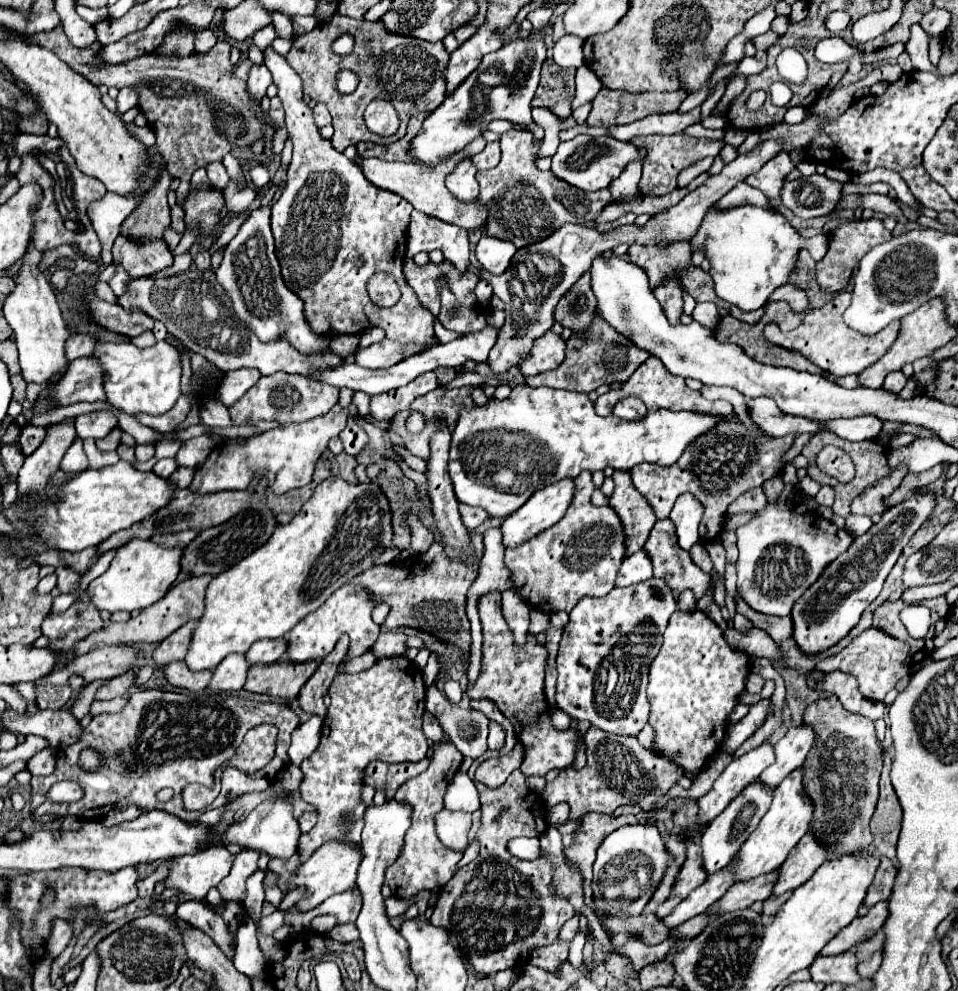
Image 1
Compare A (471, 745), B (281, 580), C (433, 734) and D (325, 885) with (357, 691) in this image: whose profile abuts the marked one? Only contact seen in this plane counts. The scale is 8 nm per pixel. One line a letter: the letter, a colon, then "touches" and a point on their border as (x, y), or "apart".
A: touches (424, 699)
B: apart
C: touches (421, 725)
D: touches (331, 841)

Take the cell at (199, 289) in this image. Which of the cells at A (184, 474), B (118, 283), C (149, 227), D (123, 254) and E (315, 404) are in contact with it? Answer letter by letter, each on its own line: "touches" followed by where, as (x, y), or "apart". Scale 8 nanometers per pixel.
A: apart
B: touches (126, 287)
C: apart
D: touches (140, 277)
E: touches (287, 373)

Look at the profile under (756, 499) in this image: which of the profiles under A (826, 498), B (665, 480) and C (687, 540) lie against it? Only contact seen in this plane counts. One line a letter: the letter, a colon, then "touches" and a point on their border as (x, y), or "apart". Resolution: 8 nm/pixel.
A: apart
B: touches (741, 495)
C: apart

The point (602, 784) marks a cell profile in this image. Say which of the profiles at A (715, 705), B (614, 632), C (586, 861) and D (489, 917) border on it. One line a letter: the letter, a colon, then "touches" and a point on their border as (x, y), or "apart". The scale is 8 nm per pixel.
A: touches (670, 760)
B: touches (611, 733)
C: touches (596, 812)
D: touches (543, 802)

